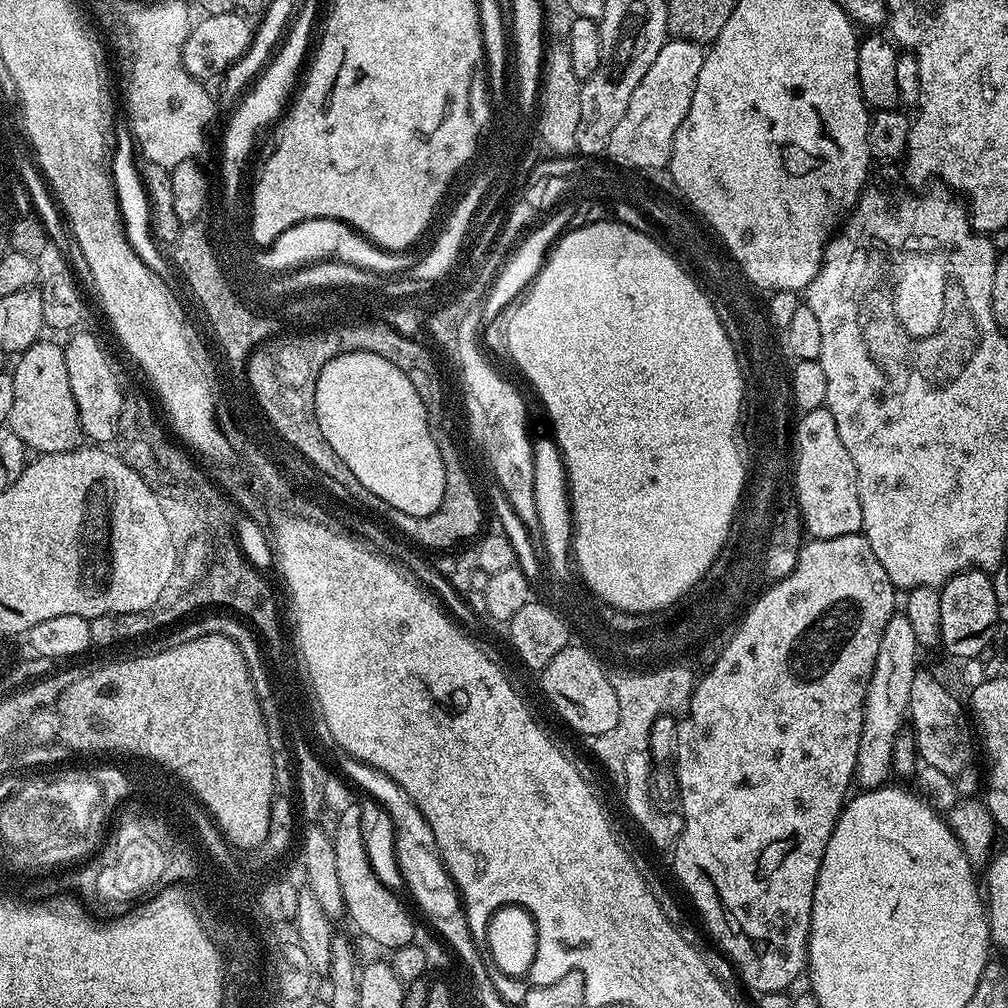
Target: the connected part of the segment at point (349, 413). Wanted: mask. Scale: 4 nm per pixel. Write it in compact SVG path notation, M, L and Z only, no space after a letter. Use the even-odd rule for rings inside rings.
M341 352L325 362L317 374L314 406L316 421L326 442L330 442L334 454L350 466L354 478L362 482L370 494L378 494L389 508L402 510L402 514L429 516L438 510L446 490L446 470L428 429L428 409L411 385L409 373L394 366L394 362L386 362L386 358L378 358L378 354Z

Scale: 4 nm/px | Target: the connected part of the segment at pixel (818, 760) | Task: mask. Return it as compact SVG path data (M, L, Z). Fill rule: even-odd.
M863 534L843 536L842 538L826 538L825 540L818 540L815 538L809 539L800 549L800 557L796 559L794 573L795 576L792 576L792 579L787 580L787 583L776 588L775 592L770 592L768 596L764 597L764 600L761 600L760 604L756 605L756 611L752 612L751 616L748 617L747 624L744 624L743 631L736 637L735 643L732 643L732 647L728 648L728 652L726 652L724 658L720 660L720 664L717 664L716 671L712 672L712 676L710 676L708 680L705 680L704 684L700 686L699 691L694 690L692 692L691 699L688 701L686 707L686 715L688 714L688 717L686 717L685 720L681 719L678 724L678 742L676 743L676 758L674 761L676 787L680 793L680 808L684 812L684 825L682 826L682 834L676 840L670 852L670 855L672 855L673 877L679 881L681 878L686 878L686 876L688 876L686 870L696 870L696 882L700 882L700 886L706 884L706 878L708 878L708 882L710 882L710 886L712 886L712 890L714 890L714 894L716 894L716 900L718 900L718 906L720 906L720 912L722 912L722 914L720 914L722 920L724 920L724 918L732 918L732 922L726 924L726 928L736 928L736 926L740 926L740 930L736 930L736 932L740 932L742 938L744 938L744 942L742 942L740 938L734 938L734 946L730 946L730 955L727 959L731 961L731 963L736 963L737 968L740 969L741 978L756 991L756 994L783 992L791 989L791 984L794 983L799 976L801 979L801 977L805 975L808 962L810 914L812 913L814 886L818 878L818 870L820 869L820 863L824 857L826 846L830 842L830 834L834 830L834 826L840 817L840 811L843 810L846 801L849 799L850 791L848 792L848 787L853 787L854 784L856 763L858 762L858 742L862 738L862 722L864 721L864 699L868 693L868 683L870 682L872 671L874 670L874 658L878 658L878 642L882 642L882 630L886 630L886 622L890 622L890 618L898 608L898 596L896 600L898 589L895 584L890 582L886 570L882 570L882 562L878 562L878 558L874 558L874 550L870 550L870 542Z

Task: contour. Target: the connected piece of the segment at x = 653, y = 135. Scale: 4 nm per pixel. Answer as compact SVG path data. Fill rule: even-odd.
M665 40L662 50L658 50L658 58L654 58L650 70L646 70L642 82L634 86L634 95L630 97L630 106L626 106L626 114L622 114L614 134L610 134L606 156L613 165L620 164L621 169L628 170L631 164L663 163L676 123L690 110L690 102L694 102L694 86L698 86L704 54L705 49L693 40Z

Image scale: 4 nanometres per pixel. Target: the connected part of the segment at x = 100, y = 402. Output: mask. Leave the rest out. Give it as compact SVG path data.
M76 330L63 345L66 358L66 378L70 378L70 390L74 390L74 402L78 406L80 430L93 445L108 446L116 439L118 414L122 408L124 389L122 380L112 369L109 353L104 345L97 346L96 338L85 330Z

